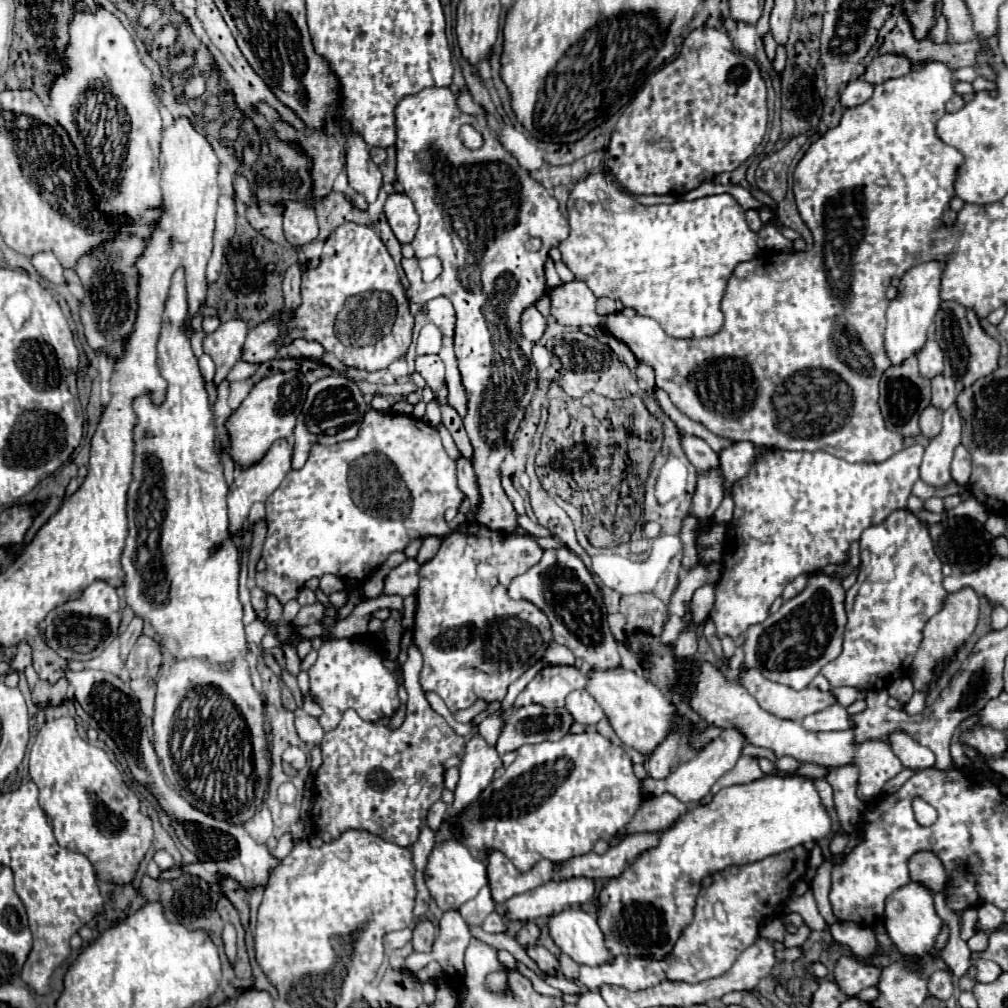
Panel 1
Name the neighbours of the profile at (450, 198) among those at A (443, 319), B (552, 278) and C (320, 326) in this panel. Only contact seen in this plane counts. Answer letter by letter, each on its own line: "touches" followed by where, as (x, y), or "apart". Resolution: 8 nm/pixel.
A: touches (452, 306)
B: touches (544, 272)
C: touches (407, 298)

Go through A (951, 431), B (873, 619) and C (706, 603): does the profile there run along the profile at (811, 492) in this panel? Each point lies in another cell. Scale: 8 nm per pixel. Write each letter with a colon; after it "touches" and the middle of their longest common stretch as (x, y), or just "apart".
A: touches (921, 461)
B: touches (881, 522)
C: touches (713, 600)

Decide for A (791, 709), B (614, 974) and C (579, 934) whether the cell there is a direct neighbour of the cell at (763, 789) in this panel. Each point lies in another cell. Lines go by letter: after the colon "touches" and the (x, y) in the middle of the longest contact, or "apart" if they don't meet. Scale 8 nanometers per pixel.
A: apart
B: touches (676, 941)
C: touches (603, 938)

